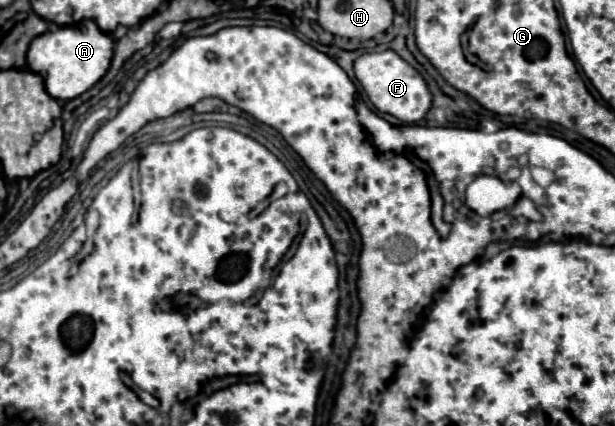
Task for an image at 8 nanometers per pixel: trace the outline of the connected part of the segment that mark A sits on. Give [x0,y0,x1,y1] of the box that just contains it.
[28,20,114,100]

